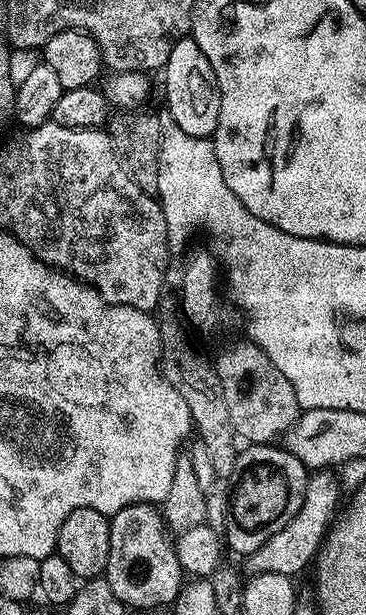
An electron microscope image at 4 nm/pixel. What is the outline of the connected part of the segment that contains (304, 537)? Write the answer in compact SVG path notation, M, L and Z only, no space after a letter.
M315 471L306 481L304 502L300 510L292 514L292 522L288 522L284 530L272 534L272 538L268 538L268 542L264 542L260 550L251 552L245 557L244 564L250 567L249 571L260 574L282 574L294 578L297 577L297 572L304 571L306 567L309 569L315 563L318 550L322 547L326 533L339 511L338 488L340 489L340 480L333 471Z

